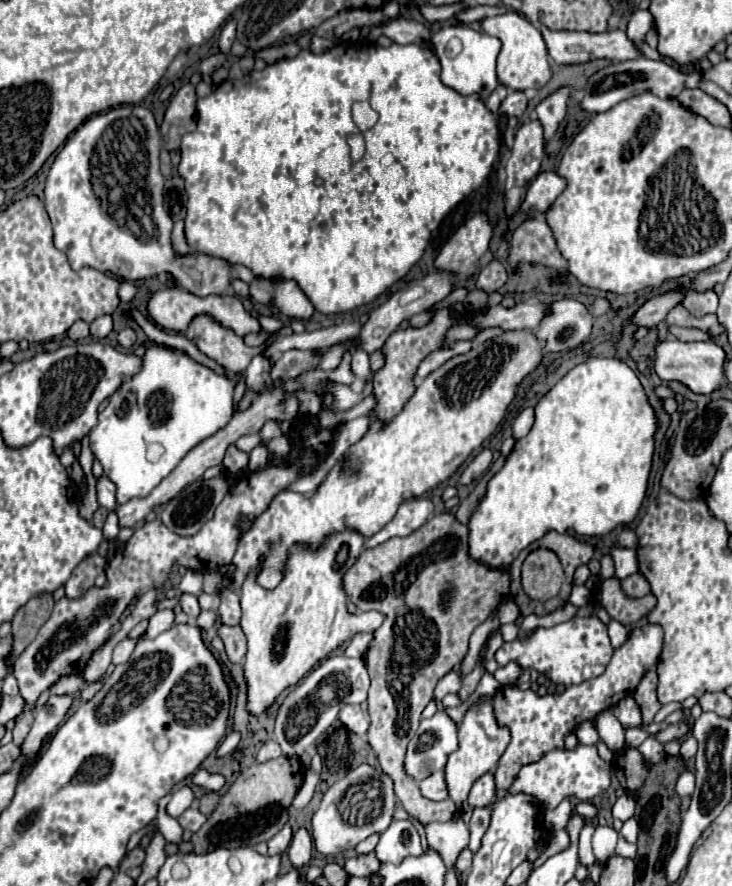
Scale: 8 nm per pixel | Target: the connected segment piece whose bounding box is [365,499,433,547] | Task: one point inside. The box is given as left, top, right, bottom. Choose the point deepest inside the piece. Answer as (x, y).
(412, 514)

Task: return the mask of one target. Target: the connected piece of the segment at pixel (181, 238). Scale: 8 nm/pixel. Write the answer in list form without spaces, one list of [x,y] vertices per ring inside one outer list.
[[[177,221],[177,223],[175,223],[173,233],[171,233],[171,243],[173,243],[175,255],[185,257],[185,255],[191,253],[191,247],[187,245],[187,241],[185,241],[185,233],[183,233],[183,221]]]

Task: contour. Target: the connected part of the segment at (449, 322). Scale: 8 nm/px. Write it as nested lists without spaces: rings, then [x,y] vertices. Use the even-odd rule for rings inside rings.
[[[441,309],[437,311],[431,321],[423,327],[409,327],[409,329],[397,329],[389,341],[385,341],[385,345],[379,349],[385,357],[385,363],[381,369],[377,369],[373,373],[373,397],[375,397],[375,407],[373,411],[369,411],[369,421],[381,421],[383,425],[387,425],[401,409],[403,405],[409,401],[409,397],[415,393],[415,373],[419,363],[433,351],[443,349],[445,347],[445,335],[447,329],[453,327],[455,323],[459,323],[459,319],[455,319],[451,315],[449,309]]]

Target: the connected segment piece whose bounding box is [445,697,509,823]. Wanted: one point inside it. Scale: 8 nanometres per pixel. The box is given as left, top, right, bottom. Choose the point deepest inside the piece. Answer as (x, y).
(481, 741)

